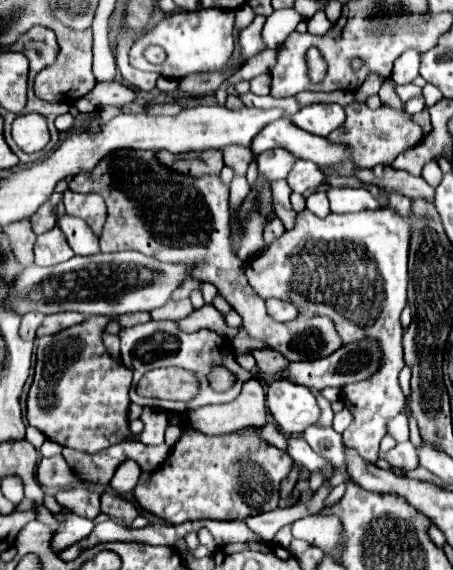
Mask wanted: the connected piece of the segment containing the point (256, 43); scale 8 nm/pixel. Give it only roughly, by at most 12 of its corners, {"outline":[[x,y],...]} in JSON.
{"outline":[[256,16],[241,30],[239,44],[243,60],[265,50],[261,32],[266,18]]}

